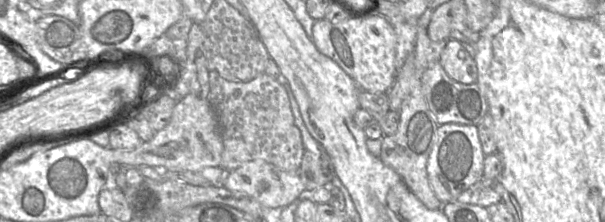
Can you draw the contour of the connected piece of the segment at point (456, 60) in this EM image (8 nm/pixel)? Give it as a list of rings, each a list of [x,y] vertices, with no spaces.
[[[450,39],[447,42],[440,54],[439,63],[455,81],[463,84],[477,81],[478,70],[475,60],[457,40]]]

